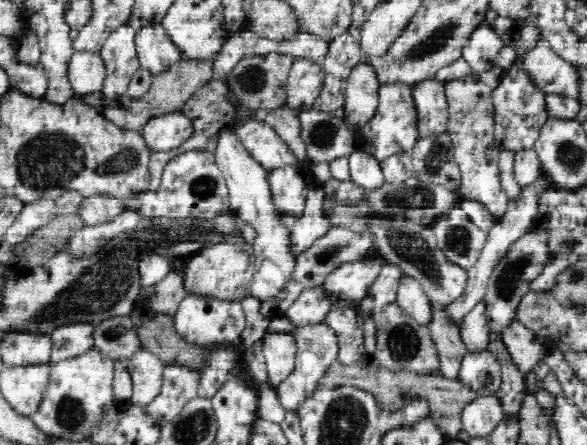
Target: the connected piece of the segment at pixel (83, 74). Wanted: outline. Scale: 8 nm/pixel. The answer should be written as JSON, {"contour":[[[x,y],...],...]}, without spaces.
{"contour":[[[75,53],[69,64],[68,76],[76,94],[101,92],[106,80],[106,63],[100,53]]]}

